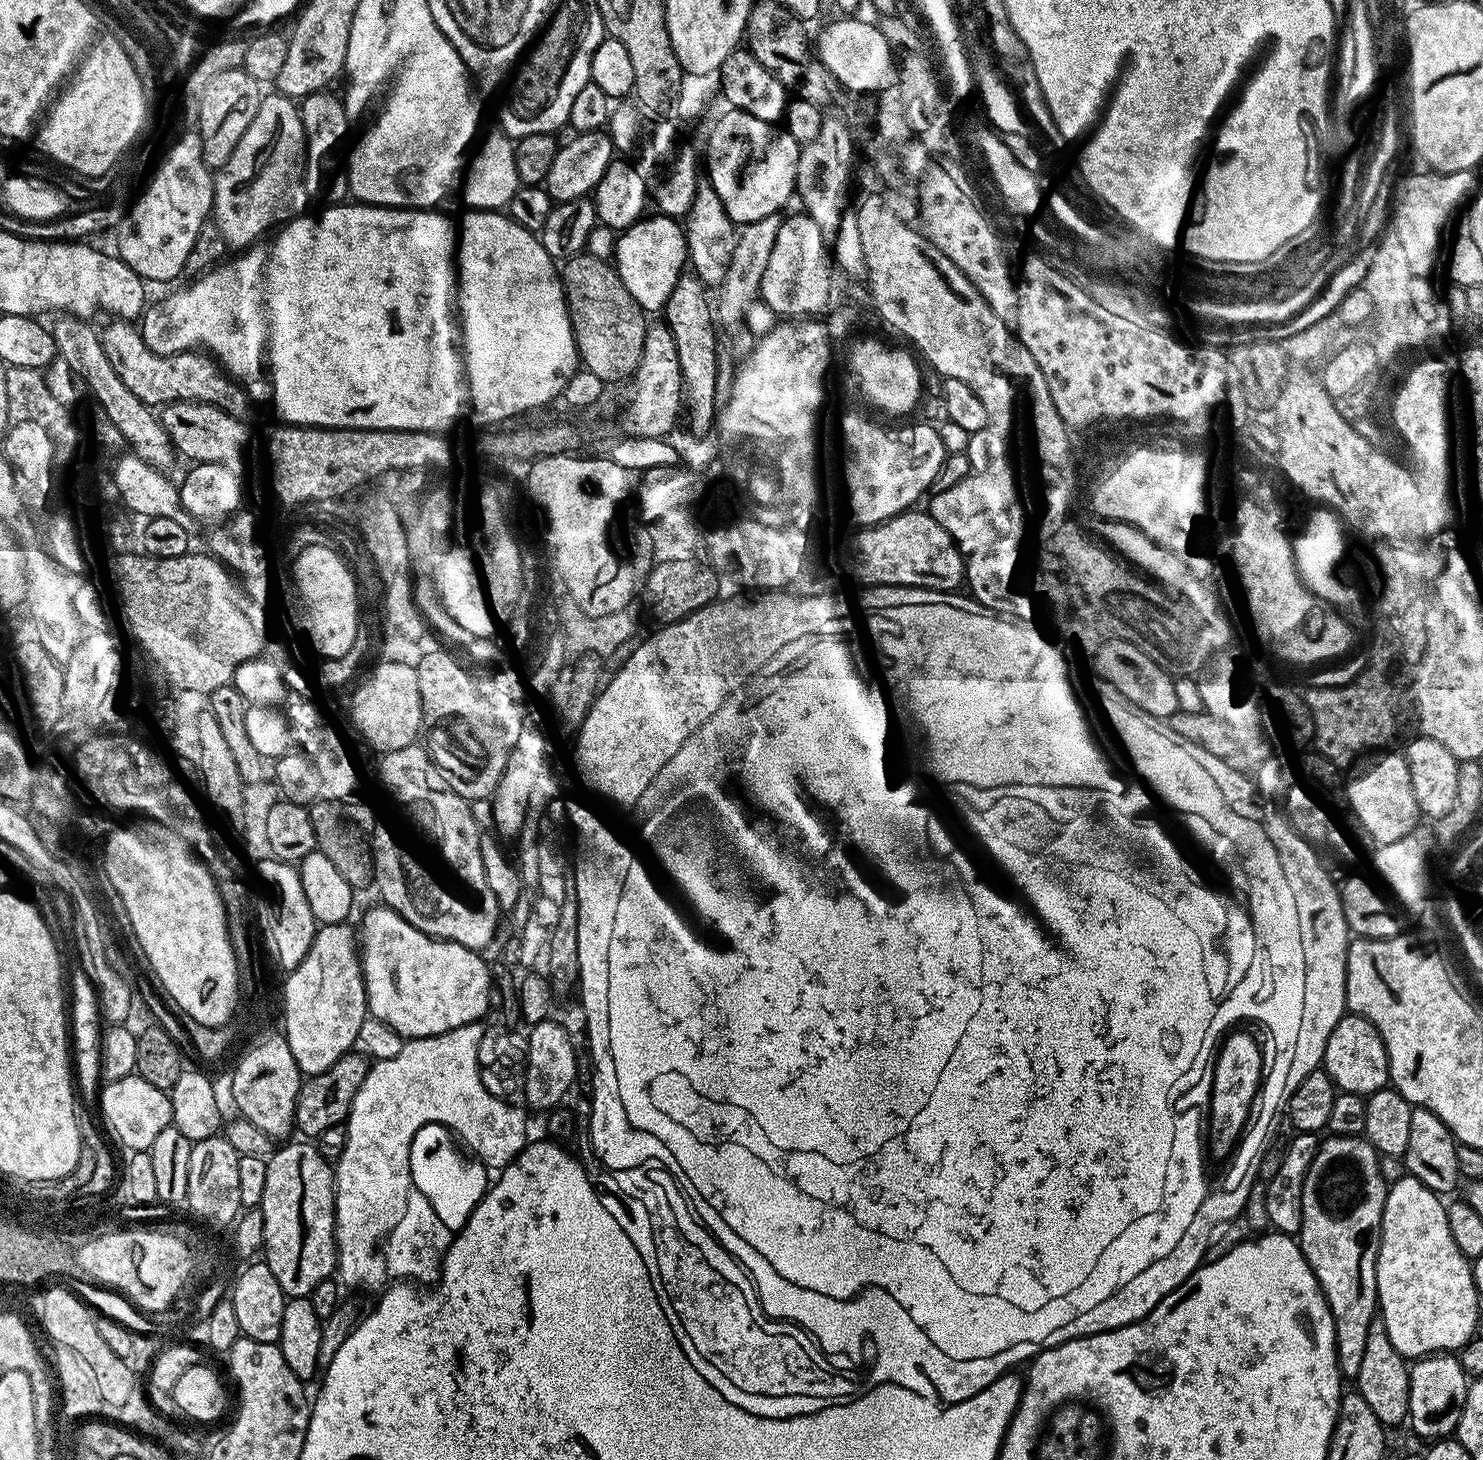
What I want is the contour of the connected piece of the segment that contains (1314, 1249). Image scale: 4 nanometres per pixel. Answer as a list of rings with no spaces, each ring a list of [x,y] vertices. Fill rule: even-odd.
[[[1329,1135],[1327,1139],[1319,1141],[1302,1182],[1298,1243],[1320,1283],[1332,1315],[1341,1377],[1354,1378],[1362,1366],[1362,1353],[1366,1351],[1366,1334],[1370,1334],[1370,1322],[1378,1316],[1376,1259],[1380,1253],[1382,1210],[1386,1206],[1386,1194],[1390,1185],[1382,1178],[1378,1153],[1367,1140],[1360,1136],[1334,1135]]]

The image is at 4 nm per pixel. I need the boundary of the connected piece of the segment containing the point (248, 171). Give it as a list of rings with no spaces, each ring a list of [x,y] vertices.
[[[271,95],[261,99],[258,114],[250,122],[250,130],[242,136],[226,169],[228,184],[236,189],[228,196],[222,235],[236,250],[255,245],[267,228],[283,226],[309,211],[304,163],[310,157],[310,149],[300,110],[293,97]]]

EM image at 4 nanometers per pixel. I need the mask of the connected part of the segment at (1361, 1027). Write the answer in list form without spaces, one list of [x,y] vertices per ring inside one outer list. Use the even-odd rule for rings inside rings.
[[[1355,1014],[1340,1017],[1324,1043],[1322,1071],[1339,1091],[1353,1092],[1355,1096],[1365,1098],[1389,1083],[1388,1055],[1380,1035],[1369,1020]]]

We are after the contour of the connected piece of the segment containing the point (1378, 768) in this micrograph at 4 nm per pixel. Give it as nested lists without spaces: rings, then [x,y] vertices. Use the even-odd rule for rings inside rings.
[[[1385,751],[1348,788],[1348,800],[1352,803],[1351,815],[1363,822],[1366,830],[1374,834],[1377,845],[1398,842],[1406,834],[1417,831],[1422,813],[1418,798],[1414,798],[1414,782],[1410,782],[1410,766],[1403,755]]]

